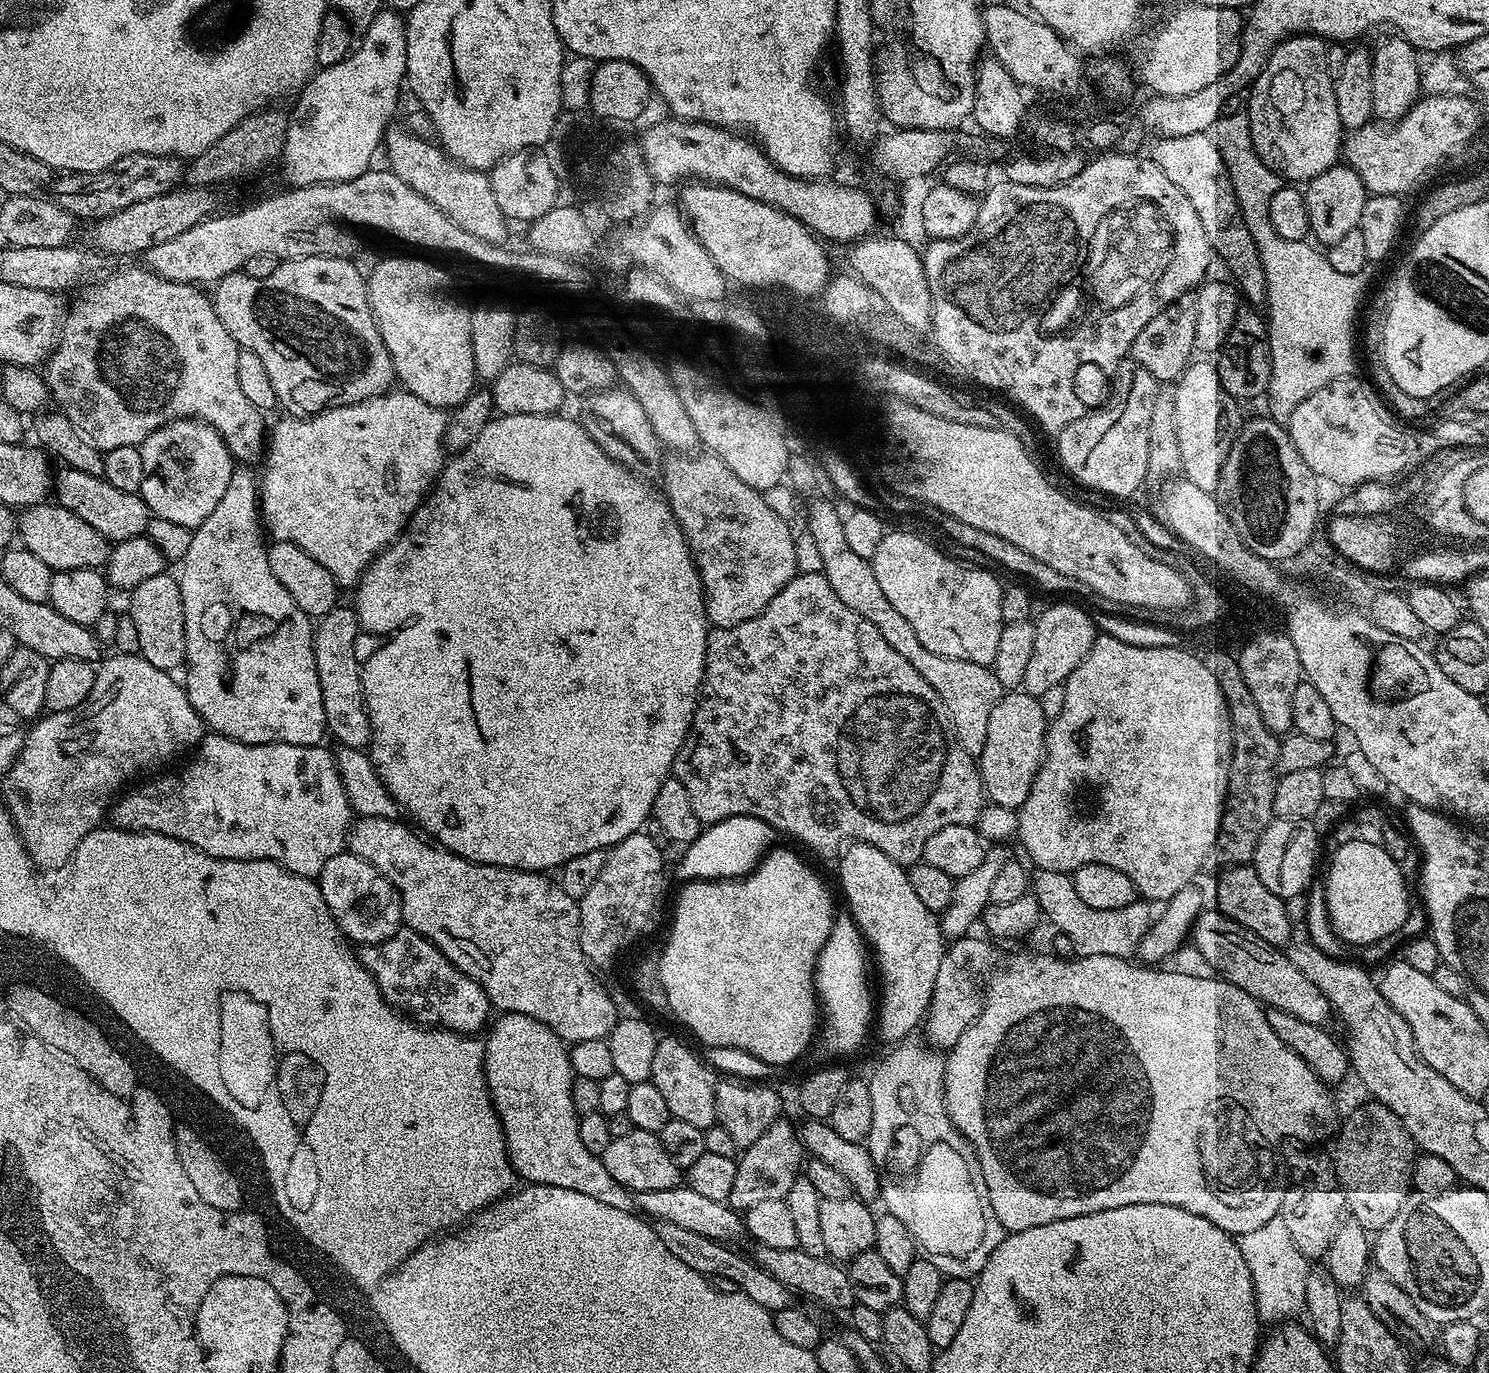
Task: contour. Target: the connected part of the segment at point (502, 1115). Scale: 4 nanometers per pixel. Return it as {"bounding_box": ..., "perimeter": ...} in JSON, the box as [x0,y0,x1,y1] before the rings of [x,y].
{"bounding_box":[484,1012,636,1208],"perimeter":[[[508,1012],[499,1015],[499,1018],[491,1025],[491,1032],[488,1038],[484,1040],[484,1076],[487,1078],[488,1092],[492,1096],[492,1104],[499,1115],[500,1124],[503,1126],[504,1143],[508,1150],[508,1160],[512,1164],[513,1173],[520,1179],[524,1178],[524,1182],[531,1185],[548,1186],[566,1188],[566,1190],[573,1190],[581,1192],[585,1196],[593,1197],[599,1202],[608,1204],[616,1208],[616,1204],[622,1204],[624,1200],[636,1200],[635,1195],[629,1191],[628,1188],[622,1186],[621,1183],[615,1181],[611,1177],[610,1172],[606,1170],[606,1166],[601,1162],[599,1156],[590,1154],[590,1150],[582,1144],[582,1138],[578,1137],[578,1120],[579,1116],[574,1110],[573,1099],[570,1098],[571,1091],[573,1090],[573,1082],[575,1076],[572,1072],[572,1067],[569,1062],[568,1048],[565,1041],[560,1040],[556,1034],[548,1026],[537,1019],[530,1018],[529,1015],[518,1014],[517,1012]]]}

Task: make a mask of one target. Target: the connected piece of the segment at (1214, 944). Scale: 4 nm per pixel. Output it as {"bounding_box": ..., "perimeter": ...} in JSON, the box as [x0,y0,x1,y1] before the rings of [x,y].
{"bounding_box":[1191,910,1333,1026],"perimeter":[[[1205,910],[1194,922],[1191,943],[1210,962],[1213,973],[1217,977],[1230,981],[1238,990],[1246,990],[1261,1005],[1277,1008],[1286,1014],[1294,1014],[1294,1018],[1302,1018],[1302,1022],[1310,1022],[1321,1026],[1327,1025],[1333,1010],[1328,1004],[1326,994],[1290,962],[1290,958],[1275,944],[1262,942],[1258,934],[1246,930],[1229,916],[1223,916],[1218,910]]]}

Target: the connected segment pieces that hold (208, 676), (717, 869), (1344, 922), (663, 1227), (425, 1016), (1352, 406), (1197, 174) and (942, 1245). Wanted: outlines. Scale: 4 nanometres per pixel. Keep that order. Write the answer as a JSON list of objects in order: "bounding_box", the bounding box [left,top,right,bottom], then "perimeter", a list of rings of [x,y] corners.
[{"bounding_box":[178,466,328,746],"perimeter":[[[248,466],[235,469],[230,478],[230,486],[226,486],[226,494],[218,501],[218,506],[206,522],[202,522],[192,534],[190,551],[182,561],[178,581],[181,586],[182,610],[185,612],[185,656],[183,663],[188,668],[186,691],[194,710],[204,719],[205,725],[213,733],[237,740],[243,744],[293,744],[294,746],[316,746],[326,736],[328,723],[326,722],[326,706],[322,706],[322,682],[318,680],[318,666],[314,660],[313,621],[303,610],[286,594],[282,582],[274,578],[274,570],[270,570],[266,536],[262,531],[262,513],[258,507],[258,476],[252,473]]]},{"bounding_box":[678,816,775,882],"perimeter":[[[735,816],[718,824],[709,825],[703,829],[694,843],[687,848],[679,866],[678,876],[682,882],[693,879],[733,879],[753,871],[767,853],[775,829],[762,822],[761,819],[749,816]]]},{"bounding_box":[1324,842,1410,944],"perimeter":[[[1346,842],[1339,845],[1332,856],[1332,861],[1328,864],[1328,881],[1324,884],[1324,900],[1328,903],[1328,916],[1332,919],[1332,928],[1345,940],[1348,944],[1376,944],[1379,940],[1395,937],[1396,931],[1402,926],[1402,922],[1406,922],[1406,914],[1410,907],[1410,899],[1408,900],[1408,884],[1404,881],[1404,872],[1400,869],[1400,864],[1387,852],[1384,844],[1371,844],[1370,842]]]},{"bounding_box":[656,1222,796,1314],"perimeter":[[[658,1222],[656,1226],[659,1237],[663,1240],[663,1249],[673,1258],[689,1266],[690,1269],[703,1276],[728,1279],[740,1289],[744,1296],[753,1298],[754,1302],[768,1312],[775,1314],[778,1310],[793,1307],[796,1302],[795,1293],[782,1285],[778,1278],[766,1274],[753,1259],[748,1259],[734,1251],[729,1245],[718,1243],[717,1240],[705,1238],[702,1234],[692,1233],[682,1226]]]},{"bounding_box":[358,927,493,1034],"perimeter":[[[401,927],[380,944],[363,945],[358,955],[360,965],[374,978],[385,1002],[421,1026],[476,1034],[484,1023],[489,1023],[488,1015],[493,1015],[492,1003],[480,983],[459,972],[438,946],[410,927]]]},{"bounding_box":[1288,375,1412,486],"perimeter":[[[1355,375],[1346,376],[1322,386],[1322,390],[1314,390],[1310,398],[1302,398],[1288,419],[1288,436],[1298,454],[1302,454],[1302,462],[1321,481],[1348,484],[1344,486],[1365,484],[1368,480],[1395,481],[1400,478],[1395,476],[1412,468],[1412,440],[1404,435],[1400,424],[1396,425],[1397,417],[1388,404],[1367,383],[1356,379]]]},{"bounding_box":[1150,133,1268,306],"perimeter":[[[1205,133],[1187,134],[1181,137],[1159,137],[1157,144],[1150,151],[1150,159],[1156,163],[1158,170],[1186,194],[1186,199],[1194,206],[1198,219],[1206,229],[1206,238],[1210,242],[1215,259],[1228,267],[1233,276],[1239,295],[1244,296],[1249,305],[1260,306],[1268,299],[1266,294],[1266,274],[1258,254],[1258,246],[1246,226],[1224,166],[1224,159],[1211,135]]]},{"bounding_box":[866,1043,1006,1278],"perimeter":[[[923,1043],[907,1044],[893,1047],[896,1049],[867,1077],[874,1122],[870,1122],[866,1147],[880,1175],[880,1196],[888,1207],[885,1208],[887,1215],[898,1218],[910,1230],[923,1259],[934,1262],[945,1277],[975,1278],[982,1266],[986,1266],[986,1258],[1004,1241],[1006,1233],[994,1214],[994,1206],[990,1206],[988,1188],[980,1164],[968,1149],[968,1139],[952,1127],[944,1109],[945,1057]]]}]

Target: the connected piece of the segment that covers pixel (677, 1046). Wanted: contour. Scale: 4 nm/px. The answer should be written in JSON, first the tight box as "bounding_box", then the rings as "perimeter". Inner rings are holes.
{"bounding_box":[651,1035,716,1129],"perimeter":[[[666,1035],[660,1039],[658,1051],[654,1053],[651,1081],[654,1086],[658,1086],[663,1095],[672,1119],[691,1122],[693,1126],[703,1129],[710,1128],[716,1123],[716,1080],[713,1069],[699,1055],[696,1057],[682,1041]]]}

